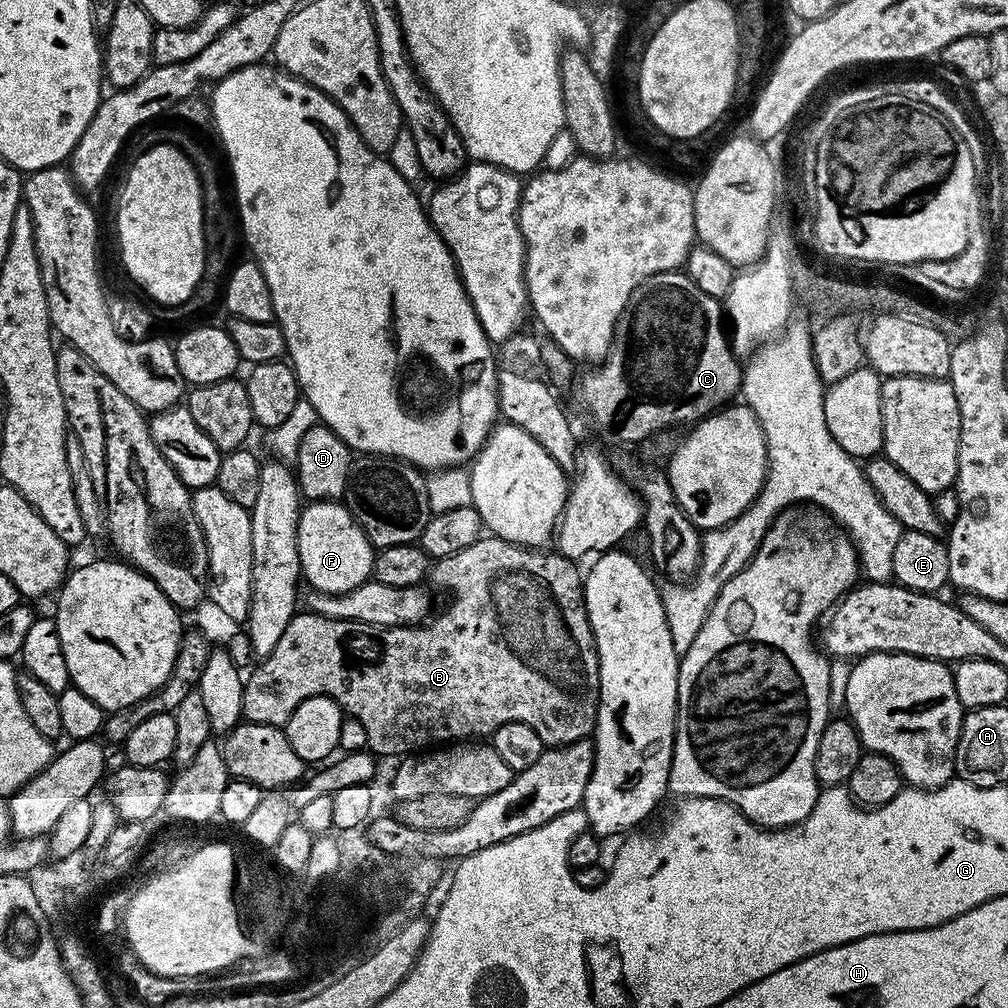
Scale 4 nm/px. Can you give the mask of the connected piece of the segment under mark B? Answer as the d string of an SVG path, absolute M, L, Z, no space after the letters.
M484 534L478 542L474 542L474 546L466 546L466 550L458 550L458 554L439 557L434 564L434 576L436 572L437 578L442 583L452 587L452 601L440 617L437 615L431 622L419 626L379 628L373 624L335 620L320 616L317 612L301 611L293 616L290 626L286 626L286 634L282 634L278 646L274 646L274 650L270 650L270 654L257 663L260 665L252 673L247 673L242 702L243 719L250 724L265 724L278 728L287 725L290 714L294 714L294 710L298 710L298 706L306 702L306 698L328 696L347 715L358 718L358 722L366 726L368 748L380 758L381 756L403 758L409 754L419 753L424 750L420 748L426 747L427 744L444 746L449 742L472 742L477 739L475 736L488 738L495 728L506 722L526 722L526 726L530 726L530 730L535 730L538 738L542 738L546 746L559 746L589 739L596 731L596 711L600 705L600 655L596 653L596 639L584 605L584 576L577 561L570 559L569 556L560 555L559 551L548 551L525 548L522 544Z

